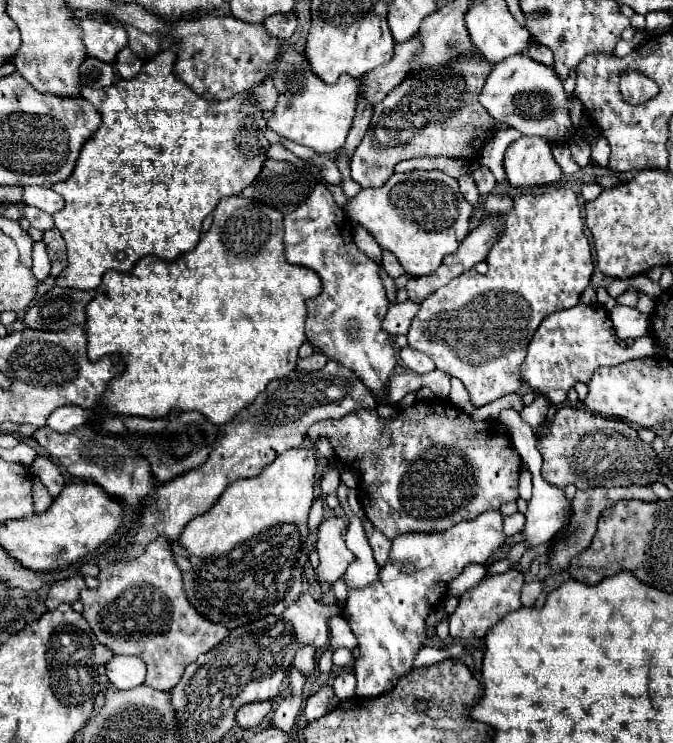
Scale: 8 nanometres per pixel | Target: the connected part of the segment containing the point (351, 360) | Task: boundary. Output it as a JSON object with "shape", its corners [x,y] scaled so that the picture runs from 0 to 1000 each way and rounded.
{"shape":[[[473,246],[458,265],[455,273],[449,273],[440,284],[428,287],[422,292],[422,343],[434,357],[461,359],[473,367],[478,378],[478,394],[470,402],[455,405],[455,456],[464,467],[478,472],[487,483],[502,486],[505,491],[523,497],[529,507],[547,518],[553,526],[565,526],[577,518],[577,507],[582,505],[582,497],[588,494],[588,470],[582,454],[568,443],[568,429],[574,427],[574,419],[579,413],[574,402],[574,392],[568,384],[568,376],[562,370],[562,357],[547,349],[526,327],[520,300],[511,289],[511,281],[502,279],[493,268],[493,260],[484,249]]]}

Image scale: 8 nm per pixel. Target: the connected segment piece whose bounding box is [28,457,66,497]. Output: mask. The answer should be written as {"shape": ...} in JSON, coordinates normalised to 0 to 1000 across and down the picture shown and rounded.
{"shape":[[[53,615],[53,620],[42,631],[48,639],[53,639],[68,653],[68,658],[74,661],[77,669],[83,669],[92,661],[92,655],[98,653],[98,645],[89,637],[86,626],[80,626],[71,615]]]}

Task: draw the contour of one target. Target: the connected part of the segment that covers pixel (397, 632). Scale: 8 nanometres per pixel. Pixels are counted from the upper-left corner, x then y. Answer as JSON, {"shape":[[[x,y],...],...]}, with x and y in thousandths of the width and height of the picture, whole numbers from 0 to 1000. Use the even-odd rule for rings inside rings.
{"shape":[[[725,688],[701,701],[689,701],[684,707],[675,707],[672,712],[666,712],[660,717],[603,717],[603,720],[594,720],[582,728],[579,750],[571,758],[571,763],[565,763],[559,787],[517,795],[508,828],[517,836],[523,852],[529,855],[532,873],[535,873],[535,882],[526,887],[526,906],[532,914],[532,919],[529,919],[532,938],[556,941],[562,935],[571,935],[574,930],[579,930],[585,925],[585,919],[594,911],[600,911],[603,906],[612,903],[615,884],[624,876],[624,871],[633,865],[633,857],[636,857],[633,855],[633,833],[636,833],[642,817],[657,812],[657,806],[666,798],[666,782],[678,779],[689,769],[692,760],[698,760],[698,758],[719,760],[728,752],[728,747],[749,734],[752,720],[749,720],[746,701],[749,701],[749,696],[743,688]],[[597,755],[612,755],[618,760],[618,771],[603,777],[594,769]]]}

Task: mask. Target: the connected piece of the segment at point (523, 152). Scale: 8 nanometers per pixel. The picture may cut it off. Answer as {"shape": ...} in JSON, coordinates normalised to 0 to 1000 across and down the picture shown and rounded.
{"shape":[[[773,184],[764,190],[752,201],[749,227],[761,252],[817,249],[835,241],[835,230],[808,184]]]}

